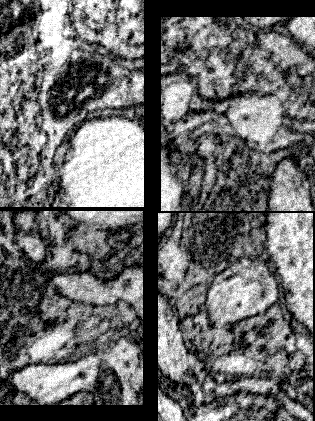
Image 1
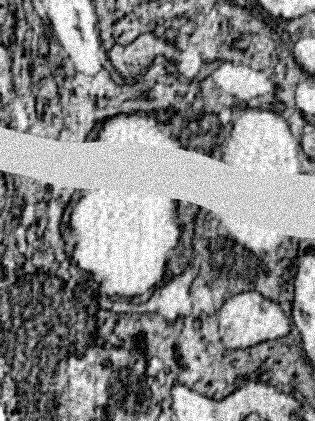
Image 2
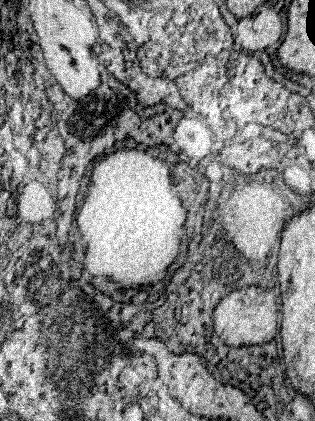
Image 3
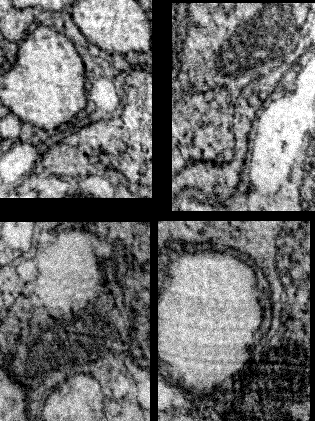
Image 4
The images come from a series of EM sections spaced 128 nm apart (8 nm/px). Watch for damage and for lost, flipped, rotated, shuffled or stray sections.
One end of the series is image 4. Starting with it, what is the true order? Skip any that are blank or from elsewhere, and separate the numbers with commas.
4, 2, 3, 1

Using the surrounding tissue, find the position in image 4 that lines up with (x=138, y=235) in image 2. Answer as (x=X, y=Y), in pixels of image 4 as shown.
(x=196, y=320)

